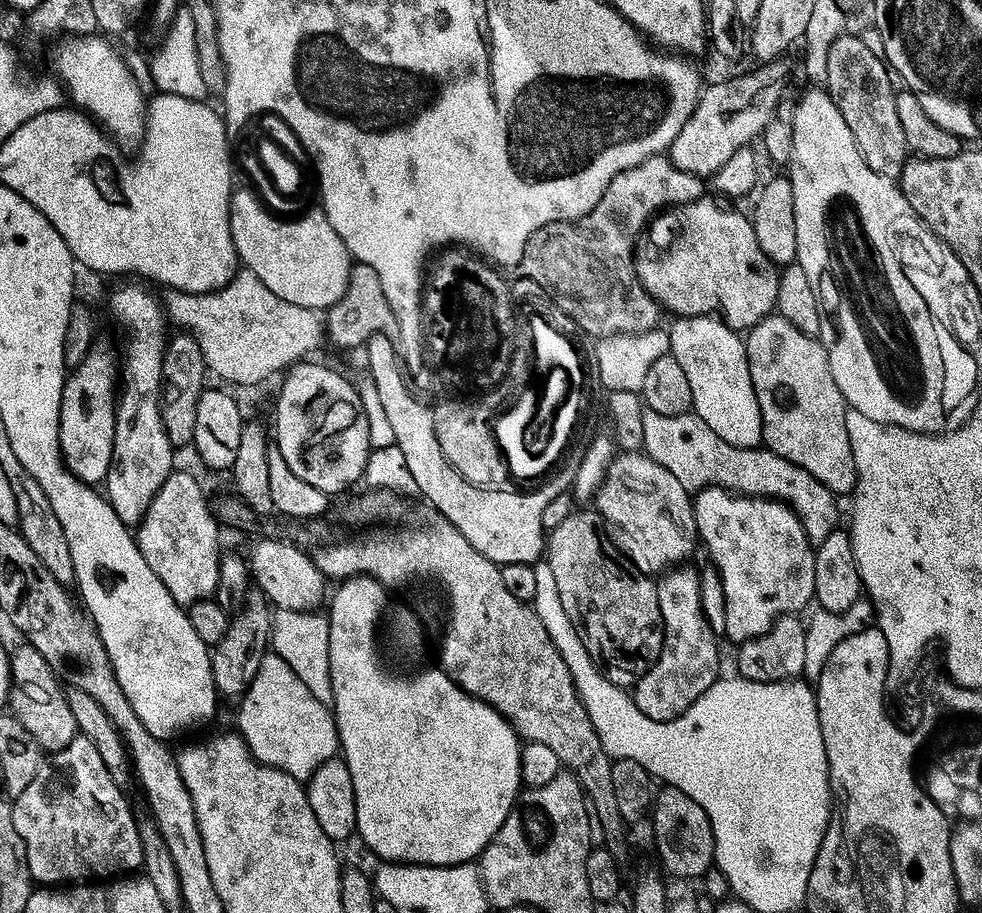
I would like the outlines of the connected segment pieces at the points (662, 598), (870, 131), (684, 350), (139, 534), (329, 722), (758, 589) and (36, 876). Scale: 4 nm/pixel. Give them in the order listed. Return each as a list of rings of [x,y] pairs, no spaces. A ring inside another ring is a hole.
[[[676,566],[659,577],[656,589],[664,619],[664,645],[656,660],[662,662],[662,702],[693,702],[721,675],[718,638],[704,616],[700,574],[694,567]]]
[[[861,42],[844,43],[833,43],[829,47],[826,91],[842,112],[842,118],[846,118],[846,126],[850,126],[850,134],[854,134],[854,142],[858,142],[858,150],[870,170],[888,180],[896,180],[910,159],[906,134],[902,134],[902,124],[898,122],[897,89],[892,88],[889,69],[881,57],[872,54]]]
[[[714,316],[677,317],[668,328],[669,353],[676,357],[689,379],[693,411],[706,426],[740,449],[763,443],[761,410],[750,381],[749,360],[743,337]]]
[[[174,470],[166,482],[162,482],[158,494],[154,494],[134,535],[150,570],[162,578],[162,586],[170,590],[181,606],[187,606],[209,599],[216,591],[222,557],[220,530],[217,517],[212,517],[204,501],[199,482],[188,472]]]
[[[274,654],[262,658],[262,666],[258,666],[254,682],[250,682],[243,696],[239,697],[238,704],[238,734],[259,764],[268,764],[306,782],[322,762],[337,755],[340,735],[336,733],[336,717],[332,709],[322,706],[322,702],[306,690],[302,678],[298,678],[282,658]]]
[[[709,486],[702,491],[695,493],[692,509],[694,510],[694,518],[696,519],[697,537],[708,547],[707,559],[720,572],[722,578],[722,590],[726,592],[726,626],[724,627],[724,636],[727,639],[736,640],[735,642],[743,642],[754,638],[758,634],[762,634],[766,630],[770,630],[770,626],[780,616],[789,614],[803,613],[803,608],[813,603],[816,591],[814,590],[814,558],[816,557],[814,545],[806,538],[806,530],[802,530],[802,522],[793,514],[791,508],[786,504],[781,504],[779,500],[765,500],[755,496],[742,496],[734,492],[727,492],[725,488],[717,488]]]
[[[77,734],[76,737],[69,742],[69,745],[70,750],[65,750],[64,748],[64,754],[62,754],[58,760],[60,760],[60,764],[70,766],[70,768],[74,770],[74,782],[76,782],[76,784],[30,784],[30,786],[26,786],[26,790],[22,790],[22,794],[18,794],[11,801],[14,830],[18,830],[18,838],[22,838],[22,842],[24,843],[29,874],[32,875],[33,881],[40,886],[72,886],[77,882],[104,882],[109,878],[120,878],[125,874],[135,873],[137,871],[135,868],[146,859],[146,853],[140,841],[138,822],[132,818],[127,804],[123,798],[120,797],[120,792],[122,792],[121,787],[112,781],[112,776],[106,770],[101,756],[98,755],[98,750],[94,750],[94,742],[90,742],[86,737]]]

